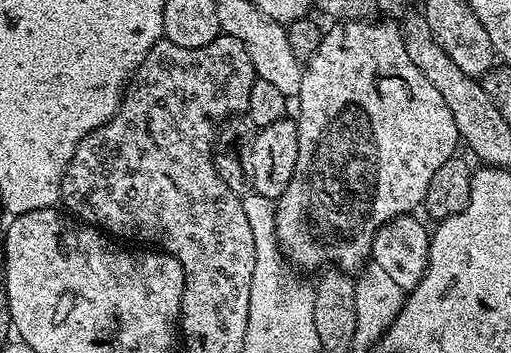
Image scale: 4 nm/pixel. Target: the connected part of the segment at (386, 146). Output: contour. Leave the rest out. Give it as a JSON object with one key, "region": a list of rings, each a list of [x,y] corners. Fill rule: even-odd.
{"region":[[[361,20],[331,24],[331,29],[327,28],[322,34],[322,42],[320,47],[316,47],[316,55],[312,55],[312,59],[304,65],[300,91],[296,98],[300,151],[296,155],[296,171],[292,175],[292,183],[288,183],[284,195],[278,198],[275,211],[275,235],[278,245],[282,256],[295,270],[318,268],[321,270],[323,267],[333,267],[343,271],[361,270],[370,257],[374,232],[384,222],[391,221],[394,217],[413,214],[414,208],[417,205],[419,208],[426,200],[428,183],[432,183],[432,175],[436,175],[436,171],[440,171],[440,167],[444,167],[444,163],[448,163],[448,159],[455,156],[460,149],[456,119],[452,119],[452,111],[448,111],[448,103],[444,103],[440,91],[436,91],[436,87],[432,87],[432,83],[424,79],[420,67],[412,63],[408,47],[404,47],[401,28],[395,22],[393,25],[390,21],[377,21],[367,23]]]}

